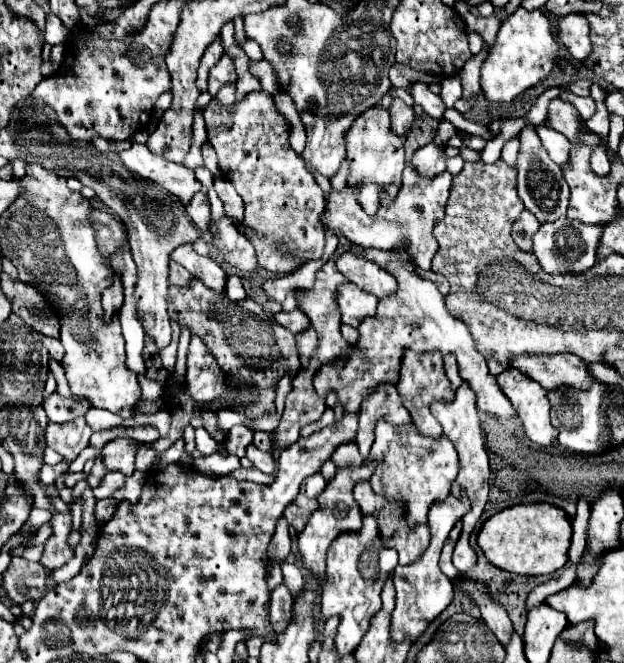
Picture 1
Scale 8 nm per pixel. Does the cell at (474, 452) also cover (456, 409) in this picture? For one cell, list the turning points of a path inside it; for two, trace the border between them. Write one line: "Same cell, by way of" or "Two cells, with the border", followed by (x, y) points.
Same cell, by way of (469, 431)

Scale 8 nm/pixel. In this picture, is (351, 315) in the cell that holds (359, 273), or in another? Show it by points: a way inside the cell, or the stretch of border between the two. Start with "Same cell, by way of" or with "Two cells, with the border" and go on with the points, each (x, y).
Two cells, with the border (346, 281), (354, 283), (354, 285), (360, 287), (362, 291), (372, 293), (372, 295), (375, 295), (379, 300)

